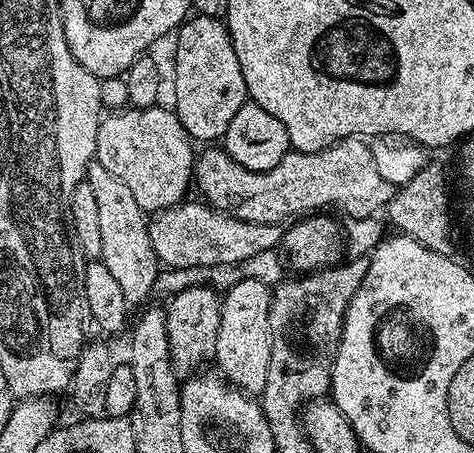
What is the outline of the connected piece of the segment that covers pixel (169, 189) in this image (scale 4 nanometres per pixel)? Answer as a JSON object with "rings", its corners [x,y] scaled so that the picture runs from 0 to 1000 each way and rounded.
{"rings":[[[359,236],[243,243],[209,267],[200,353],[230,384],[247,384],[289,437],[304,470],[325,472],[388,448],[395,413],[405,413],[416,327]]]}

